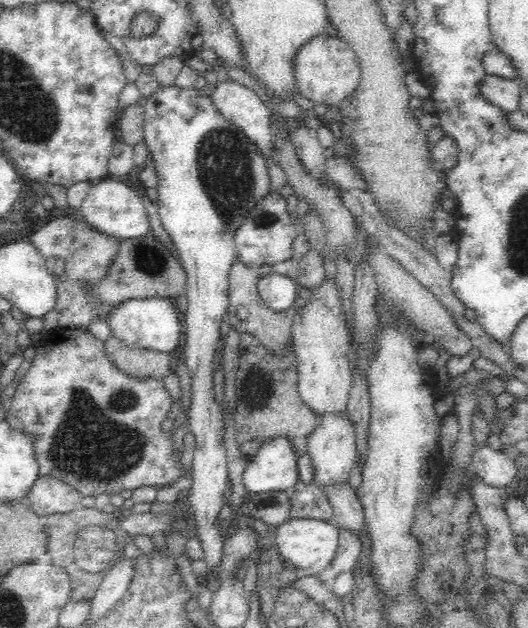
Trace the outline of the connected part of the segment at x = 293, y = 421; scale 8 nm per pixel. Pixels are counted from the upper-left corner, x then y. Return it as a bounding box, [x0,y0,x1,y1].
[234,333,319,456]

